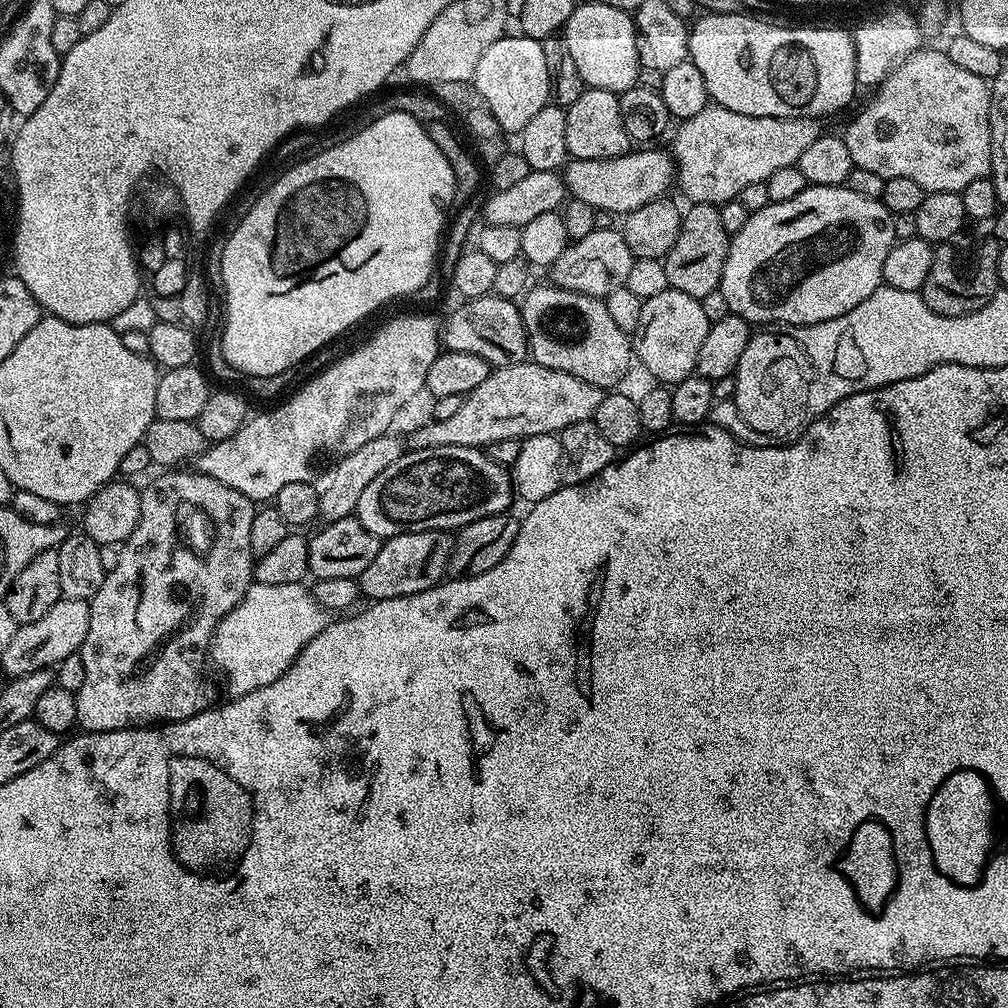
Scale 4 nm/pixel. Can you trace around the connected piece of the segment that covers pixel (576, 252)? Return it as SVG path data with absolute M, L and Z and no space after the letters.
M597 227L590 234L586 234L586 238L569 243L562 258L552 264L550 280L559 288L603 298L610 294L610 290L618 290L627 285L633 259L630 246L626 246L623 231L615 227Z

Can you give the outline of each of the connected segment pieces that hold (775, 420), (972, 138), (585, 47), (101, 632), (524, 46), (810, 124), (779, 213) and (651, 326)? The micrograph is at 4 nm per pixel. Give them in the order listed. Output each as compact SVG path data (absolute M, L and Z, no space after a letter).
M760 330L751 335L732 378L733 407L751 431L767 434L795 433L808 418L808 389L810 387L803 349L791 334L780 330Z
M921 47L919 51L910 54L901 65L898 65L875 89L876 97L853 118L848 124L848 129L842 132L846 142L846 150L850 150L850 158L853 165L862 170L870 170L878 174L883 180L890 178L910 178L918 182L925 193L930 192L958 192L964 191L970 182L985 179L991 173L991 130L990 130L990 106L992 93L989 81L978 78L978 74L969 74L967 70L961 70L955 62L950 62L947 51L936 48Z
M580 2L565 22L562 35L574 58L574 66L578 66L578 74L582 74L587 87L610 90L617 94L627 88L637 87L641 69L640 55L636 45L636 22L629 13L614 6Z
M168 470L160 476L147 489L146 487L141 491L142 498L142 514L138 518L138 526L134 526L134 534L130 534L130 538L119 545L118 566L114 570L106 573L104 581L102 582L102 590L98 590L98 594L94 594L88 605L90 610L90 630L86 630L86 642L80 647L78 655L82 658L82 666L86 666L86 682L82 682L82 690L76 692L76 705L78 706L78 714L76 715L77 725L84 732L117 732L123 728L146 728L149 726L159 726L161 724L169 723L173 720L185 720L191 716L196 716L200 712L206 711L213 703L212 700L212 684L204 677L204 664L206 668L206 661L210 656L210 649L212 647L212 636L216 632L216 627L222 622L222 618L226 618L226 614L230 614L230 610L234 610L234 606L238 606L242 602L242 598L246 594L246 590L254 583L254 557L251 552L250 544L250 528L254 520L257 509L254 507L253 501L247 500L242 494L238 494L238 490L230 490L230 486L222 486L214 478L203 476L201 472L189 470L189 472L180 472L184 470Z
M505 34L486 54L482 54L476 67L474 83L478 94L486 98L490 114L498 118L498 126L506 134L519 134L534 114L550 103L550 74L546 74L546 54L542 54L541 41L523 34Z
M709 103L694 118L679 121L675 125L672 136L670 155L676 161L675 183L689 196L692 204L722 205L728 200L739 197L750 182L764 182L774 174L774 170L782 170L782 166L799 165L802 153L822 135L819 119L810 118L770 118L769 116L751 116L738 114L721 104Z
M809 186L802 190L802 194L797 194L795 198L790 198L790 202L770 202L762 210L749 215L746 226L742 230L731 233L728 242L728 253L726 254L726 266L722 270L719 291L726 298L726 306L729 313L734 316L741 316L746 322L751 322L756 326L784 326L780 324L792 324L791 326L803 326L806 324L817 324L826 322L830 318L838 318L858 302L866 302L870 294L874 294L876 288L881 287L884 275L882 274L882 262L886 262L886 254L890 254L893 244L896 243L894 234L893 213L889 212L885 204L878 200L862 198L862 194L854 194L846 186L831 188L830 186Z
M667 288L662 294L644 301L642 322L634 334L634 356L650 370L661 385L671 386L693 375L698 362L698 350L706 342L710 325L700 302L682 290Z

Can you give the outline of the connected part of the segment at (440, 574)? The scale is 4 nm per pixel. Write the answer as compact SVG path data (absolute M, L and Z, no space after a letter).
M422 530L389 536L381 543L378 554L358 577L361 597L375 602L398 598L430 590L448 576L448 563L452 557L454 536L451 531Z

